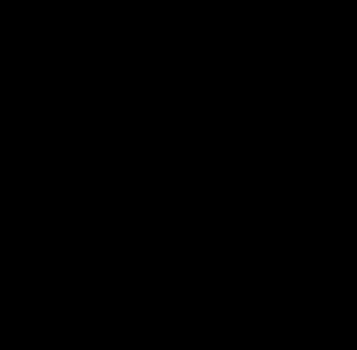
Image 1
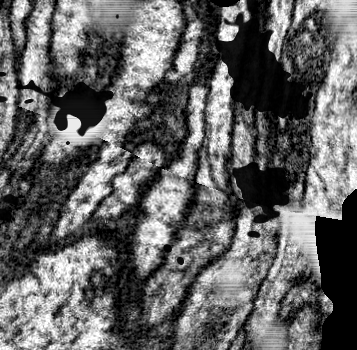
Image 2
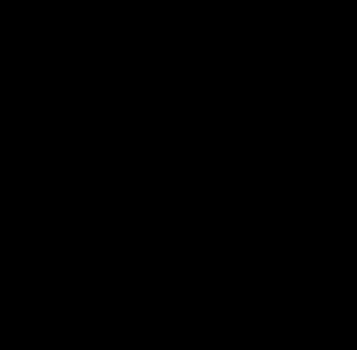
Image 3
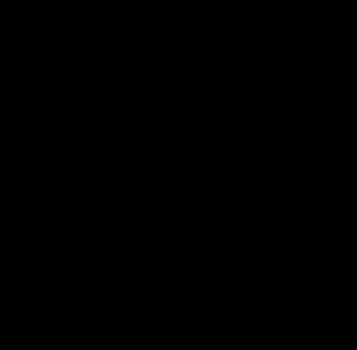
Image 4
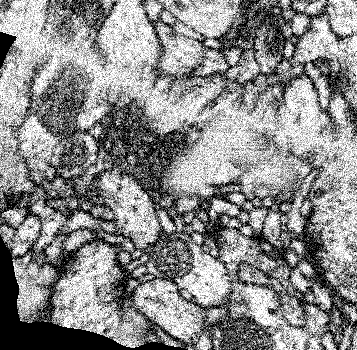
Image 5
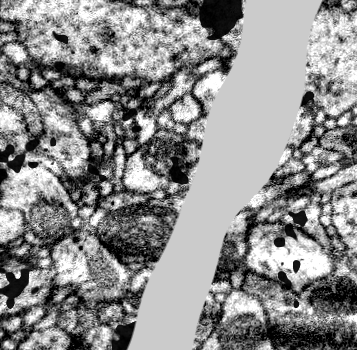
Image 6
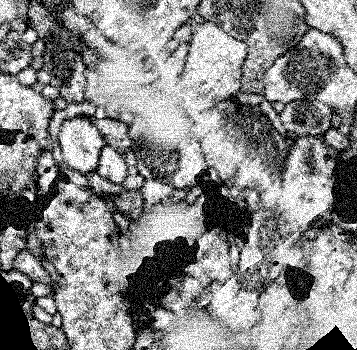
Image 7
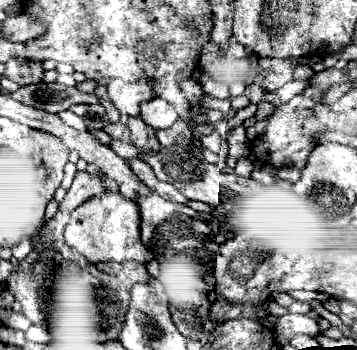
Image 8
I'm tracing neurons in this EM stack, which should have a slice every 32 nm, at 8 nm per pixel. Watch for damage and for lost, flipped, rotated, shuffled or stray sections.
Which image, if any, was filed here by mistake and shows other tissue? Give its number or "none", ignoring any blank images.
2

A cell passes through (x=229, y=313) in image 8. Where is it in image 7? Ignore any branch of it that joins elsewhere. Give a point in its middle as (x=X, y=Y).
(x=336, y=141)

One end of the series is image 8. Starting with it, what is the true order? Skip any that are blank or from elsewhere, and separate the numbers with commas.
8, 6, 7, 5

